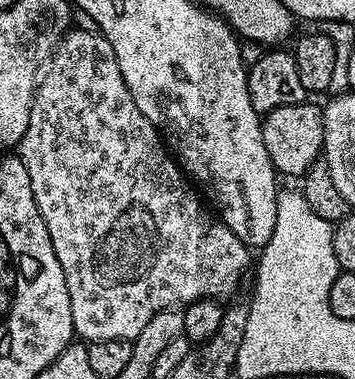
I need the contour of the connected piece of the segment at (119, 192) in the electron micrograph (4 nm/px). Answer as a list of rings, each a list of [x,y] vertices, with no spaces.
[[[67,30],[62,36],[58,46],[49,56],[50,64],[47,67],[45,64],[44,74],[34,89],[28,129],[20,144],[20,158],[24,169],[28,169],[28,181],[32,181],[32,197],[36,201],[36,209],[40,209],[44,225],[48,225],[48,237],[52,237],[52,249],[56,249],[56,261],[60,261],[60,269],[64,269],[64,281],[68,285],[68,297],[72,301],[72,325],[75,336],[90,343],[109,339],[133,341],[140,333],[140,329],[144,329],[144,325],[148,325],[148,321],[152,321],[152,317],[164,309],[177,308],[179,304],[185,305],[197,299],[225,300],[225,295],[230,295],[237,289],[246,266],[249,263],[251,266],[252,255],[246,244],[240,241],[240,237],[232,233],[232,229],[225,227],[221,221],[216,221],[207,204],[200,198],[199,192],[192,186],[191,180],[172,158],[171,152],[158,130],[152,125],[152,121],[148,121],[148,117],[144,117],[144,113],[136,109],[136,101],[132,101],[128,85],[124,85],[124,77],[120,73],[116,53],[112,53],[112,45],[108,45],[106,38],[97,30],[74,30]]]

